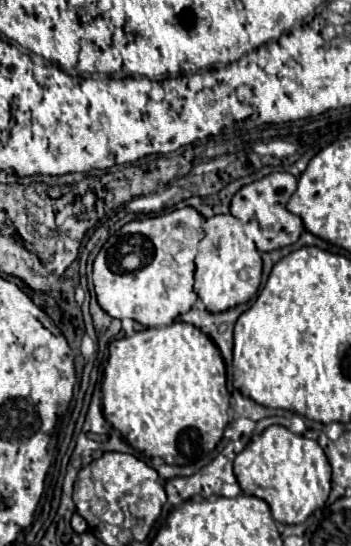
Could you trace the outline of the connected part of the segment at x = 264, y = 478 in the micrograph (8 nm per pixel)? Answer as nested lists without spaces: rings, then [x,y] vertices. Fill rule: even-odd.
[[[270,426],[256,436],[234,460],[234,474],[242,492],[266,500],[274,520],[282,524],[302,524],[330,494],[330,464],[320,444],[284,426]]]

